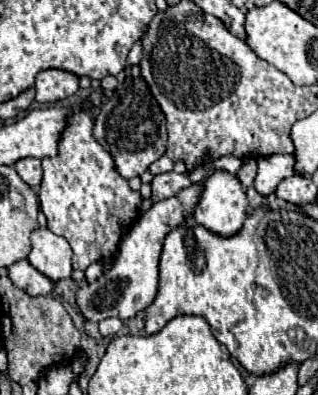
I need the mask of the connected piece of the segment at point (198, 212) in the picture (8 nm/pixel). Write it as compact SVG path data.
M213 171L211 175L207 175L203 181L201 181L201 193L199 193L199 201L195 205L195 219L199 225L207 227L209 231L217 233L217 235L235 235L245 217L247 217L247 195L245 195L245 189L241 187L239 179L233 175L233 173L227 173L227 171Z

